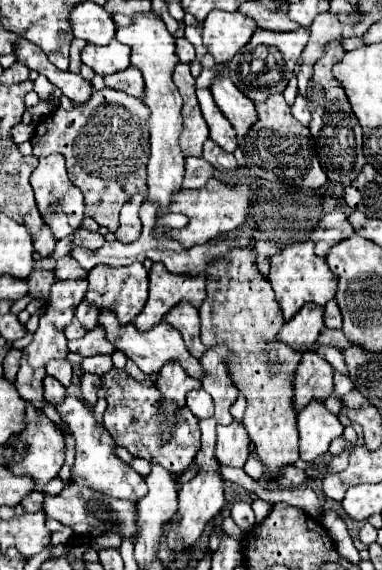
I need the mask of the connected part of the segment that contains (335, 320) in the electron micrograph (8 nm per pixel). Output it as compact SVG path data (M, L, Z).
M334 299L324 305L324 323L326 323L326 327L332 327L332 329L342 327L342 315L340 315L340 309Z

